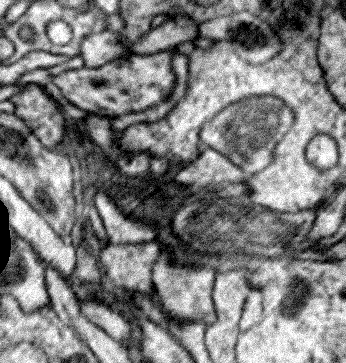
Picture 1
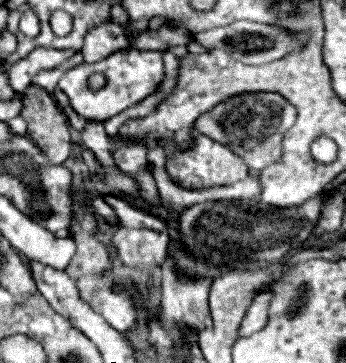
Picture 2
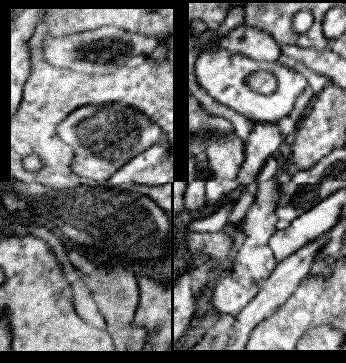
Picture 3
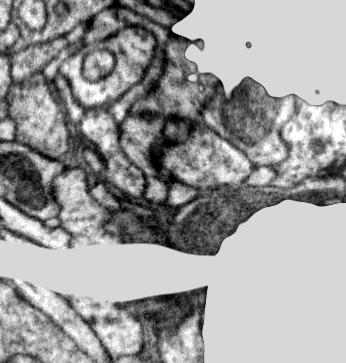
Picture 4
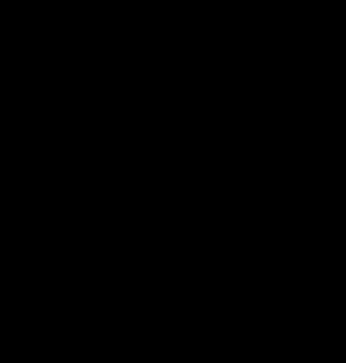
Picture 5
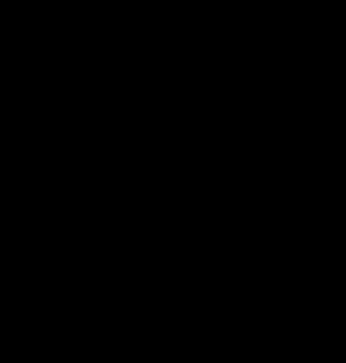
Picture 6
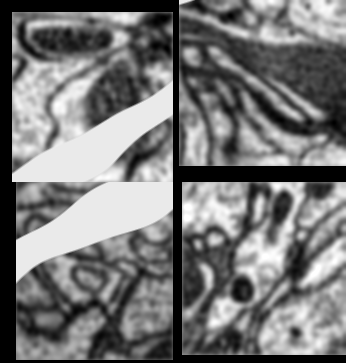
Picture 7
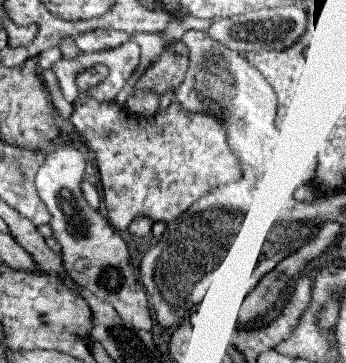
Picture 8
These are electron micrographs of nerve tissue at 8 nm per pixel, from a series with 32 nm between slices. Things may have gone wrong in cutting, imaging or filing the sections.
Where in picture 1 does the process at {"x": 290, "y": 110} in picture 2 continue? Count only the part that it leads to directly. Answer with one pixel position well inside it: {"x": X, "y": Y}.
{"x": 265, "y": 121}

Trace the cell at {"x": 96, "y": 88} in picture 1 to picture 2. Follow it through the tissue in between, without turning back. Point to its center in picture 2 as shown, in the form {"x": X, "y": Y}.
{"x": 130, "y": 76}

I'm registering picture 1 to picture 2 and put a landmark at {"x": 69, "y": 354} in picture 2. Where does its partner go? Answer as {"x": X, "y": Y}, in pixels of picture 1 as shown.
{"x": 73, "y": 362}

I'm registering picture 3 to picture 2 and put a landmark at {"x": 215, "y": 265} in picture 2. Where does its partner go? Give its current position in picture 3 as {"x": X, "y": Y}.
{"x": 127, "y": 254}

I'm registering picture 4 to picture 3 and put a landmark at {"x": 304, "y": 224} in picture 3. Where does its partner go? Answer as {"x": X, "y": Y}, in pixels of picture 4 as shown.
{"x": 29, "y": 224}

